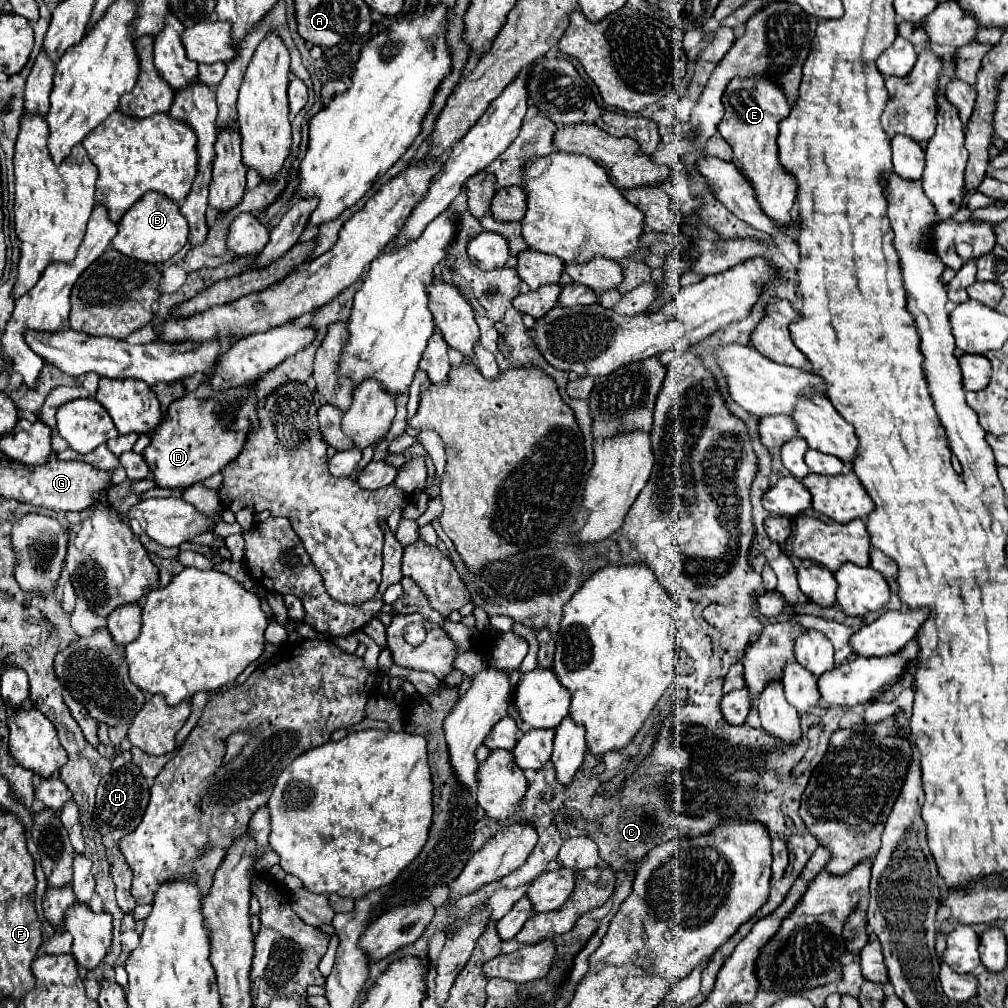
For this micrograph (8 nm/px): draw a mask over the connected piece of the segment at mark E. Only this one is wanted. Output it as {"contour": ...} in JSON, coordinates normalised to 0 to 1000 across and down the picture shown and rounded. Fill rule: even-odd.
{"contour":[[[765,75],[727,77],[717,93],[717,105],[719,115],[713,121],[713,133],[725,143],[727,159],[747,183],[757,210],[769,220],[781,222],[785,218],[783,210],[791,194],[791,179],[787,179],[787,175],[775,167],[775,159],[771,159],[773,119],[785,109],[781,95]]]}

